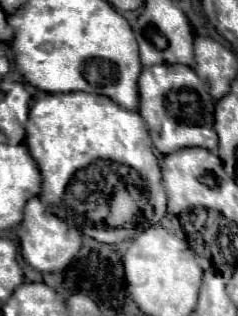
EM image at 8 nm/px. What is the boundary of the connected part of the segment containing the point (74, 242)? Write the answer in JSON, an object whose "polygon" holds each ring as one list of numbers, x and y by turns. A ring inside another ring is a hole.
{"polygon":[[38,198,28,200,28,204,24,206,24,220,18,226,18,238,20,238,22,258,38,272,60,272,60,270,64,270,82,246,82,234,76,228,70,230,64,220,50,214]]}

